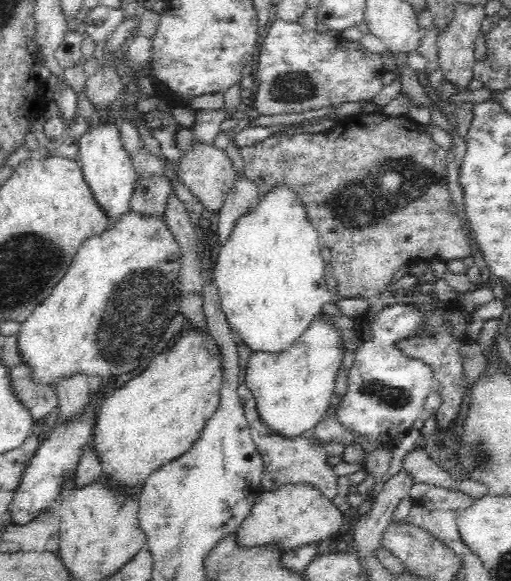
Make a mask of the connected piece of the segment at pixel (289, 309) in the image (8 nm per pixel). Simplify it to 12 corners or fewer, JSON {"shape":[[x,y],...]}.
{"shape":[[274,184],[212,276],[252,351],[341,299],[300,194]]}

